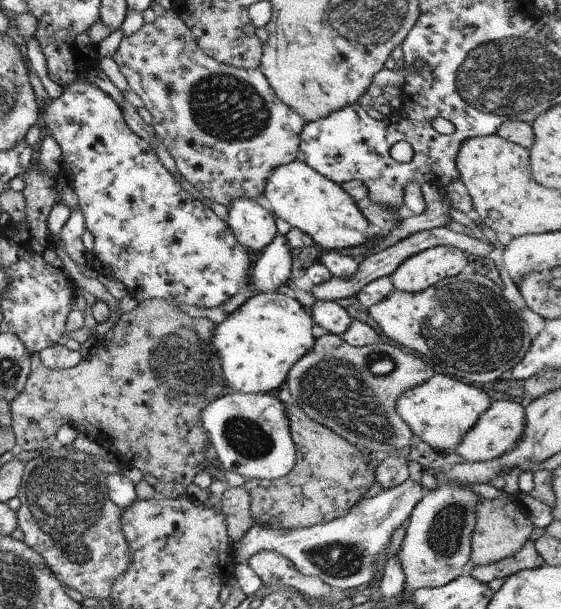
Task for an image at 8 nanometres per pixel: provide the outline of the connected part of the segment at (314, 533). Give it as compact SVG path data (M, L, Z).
M406 479L398 486L382 489L375 497L355 504L346 516L308 528L285 531L253 524L235 542L235 547L231 544L233 562L245 564L260 551L272 551L289 560L300 574L318 576L322 582L338 590L353 593L360 584L369 584L377 554L422 498L420 489L416 482Z

